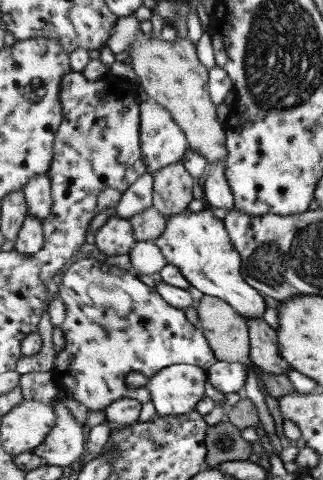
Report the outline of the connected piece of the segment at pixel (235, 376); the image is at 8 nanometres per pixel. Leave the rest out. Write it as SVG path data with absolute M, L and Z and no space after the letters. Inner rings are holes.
M220 361L207 370L208 378L211 384L222 393L240 393L243 392L245 380L247 380L247 366L249 365L239 362Z

